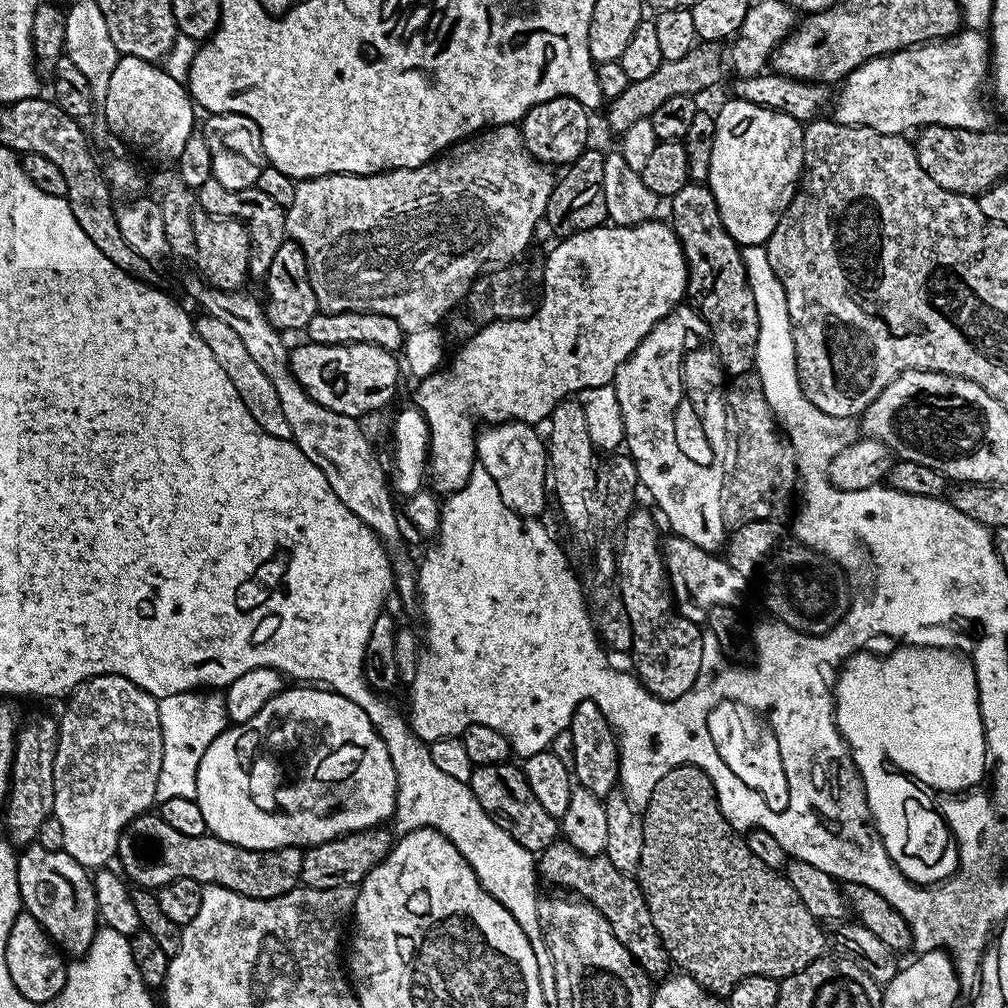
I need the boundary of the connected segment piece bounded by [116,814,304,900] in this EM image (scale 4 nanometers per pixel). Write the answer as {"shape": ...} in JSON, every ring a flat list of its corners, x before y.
{"shape":[[145,814,135,816,124,827,116,847,116,856,123,875,141,888,155,890,166,882,174,882,174,878,194,878,194,882,205,886,217,884,246,898,269,900,293,892,298,887,304,852,299,848,251,852,248,848,220,840,211,834,182,834,174,830,174,826,166,826,159,814]]}

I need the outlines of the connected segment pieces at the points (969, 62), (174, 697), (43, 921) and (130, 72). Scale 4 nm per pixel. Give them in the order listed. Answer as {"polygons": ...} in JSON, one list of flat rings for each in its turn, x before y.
{"polygons":[[[961,30,947,40,932,40,916,48,904,48,860,64,844,77,839,85,840,97,835,97,834,118,839,124,857,124,882,134,899,136,921,126,941,124,944,128,965,128,983,132,989,127,988,112,980,101,980,87,990,76,990,40,983,31]],[[179,692,178,694,166,695,159,699,159,725,162,726,162,770,158,774,158,785,155,790,157,803,169,798,195,799,197,792,197,770,203,754,210,746,214,738,229,725,228,711,225,709,224,697,218,692,201,693]],[[38,843,23,845,16,858,18,890,23,911,29,912,48,931,52,943,68,958,85,956,96,937,98,909,93,877,70,854,46,850]],[[133,56,117,59,102,111,109,130,122,143,129,144,134,151,141,152,156,164,175,165,186,147,186,138,190,138,197,127,197,109,187,87,181,81,170,78,159,63]]]}

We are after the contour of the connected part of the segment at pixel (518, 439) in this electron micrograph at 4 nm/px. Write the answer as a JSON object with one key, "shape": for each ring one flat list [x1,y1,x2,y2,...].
{"shape":[[505,422,485,427,476,438,476,458,479,467,484,468,486,474,490,474,490,478,494,478,494,486,498,486,498,494,502,494,502,502,506,502,510,510,525,518,536,518,541,515,539,512,544,508,544,492,546,496,546,489,550,484,548,449,541,433,539,436,536,431,537,429,531,424]]}

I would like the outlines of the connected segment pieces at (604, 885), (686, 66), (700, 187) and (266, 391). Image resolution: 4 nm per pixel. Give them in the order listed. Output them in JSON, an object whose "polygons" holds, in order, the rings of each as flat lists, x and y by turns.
{"polygons":[[[557,842,539,853,538,872,543,879,545,876,546,879,561,884,565,888,561,888,565,893,575,894,587,904,595,906,602,914,602,918,610,922,614,938,618,938,618,942,622,942,622,946,630,950,640,969,649,978,660,975,663,977,669,971,667,968,668,964,670,968,670,957,654,926,654,918,650,918,650,910,646,906,642,890,629,873,618,870,618,866,610,863,607,856,587,856,574,850,566,842]],[[716,42,697,43,696,48,690,50,690,54,685,54,682,58,665,60,662,66,658,66,658,70,654,70,654,74,650,74,650,78,631,81,626,90,618,94,618,98,607,101,609,126,616,131,616,134,622,134,630,130,634,122,649,119,654,110,662,106,662,102,667,102,675,96,696,96,707,88,714,87,723,78,724,68,726,72,726,60,720,48,721,45]],[[690,182,682,186,670,198,670,204,672,233,682,246,688,267,687,299,710,330,721,369,732,378,751,373,758,346,758,310,744,269,741,245,726,230,722,214,718,214,718,202,714,202,707,183]],[[200,314,200,317,197,315,194,323,198,338,202,338,206,346,210,346,210,354,214,354,218,366,222,366,226,378,230,378,231,384,234,385,234,390,238,390,238,398,242,398,246,410,250,410,250,418,254,418,254,422,258,422,258,426,262,426,266,434,274,438,291,440,290,425,282,415,282,406,278,406,278,390,274,390,270,378,266,378,266,374,262,374,261,368,254,363,254,358,250,358,250,353,239,340,238,333,226,322,207,314]]]}

